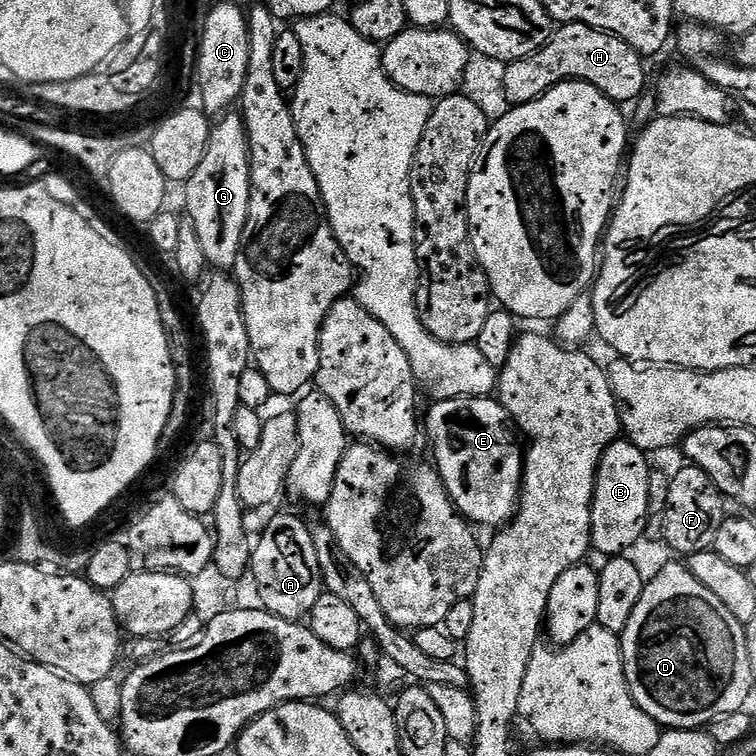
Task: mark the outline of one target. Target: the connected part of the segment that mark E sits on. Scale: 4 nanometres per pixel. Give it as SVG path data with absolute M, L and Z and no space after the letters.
M492 396L450 398L435 401L431 406L433 408L428 417L423 417L422 424L426 429L426 440L432 443L431 459L446 486L448 497L465 520L476 526L485 524L491 530L499 529L515 517L516 505L520 503L520 483L524 481L525 449L508 411L501 406L499 399Z

